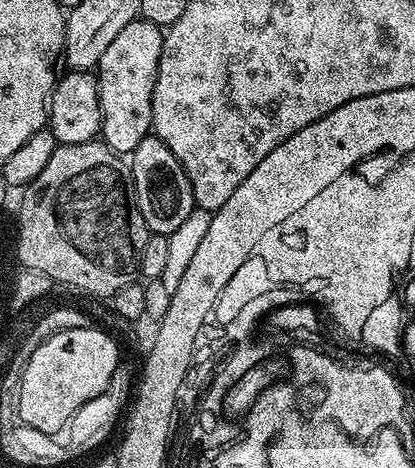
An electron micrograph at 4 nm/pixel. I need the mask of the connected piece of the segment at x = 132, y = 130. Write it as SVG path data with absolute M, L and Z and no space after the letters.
M135 18L123 26L115 41L104 50L95 68L101 102L100 138L117 152L128 156L151 133L153 125L153 90L159 69L159 57L165 40L162 28L143 18Z

